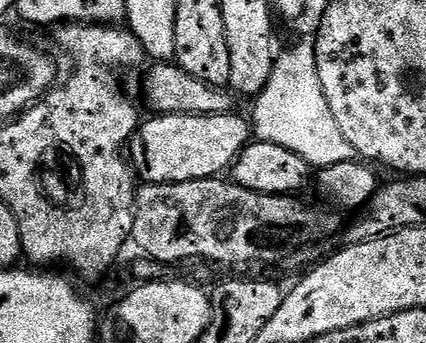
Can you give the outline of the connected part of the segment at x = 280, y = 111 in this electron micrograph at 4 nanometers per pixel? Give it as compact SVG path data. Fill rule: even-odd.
M311 39L300 40L293 48L277 55L270 82L266 82L253 104L256 105L252 108L250 123L256 140L286 146L286 150L298 154L298 158L306 158L316 170L354 158L350 142L346 142L338 122L334 122L334 114L330 114L326 94L322 94L316 69L316 45Z

